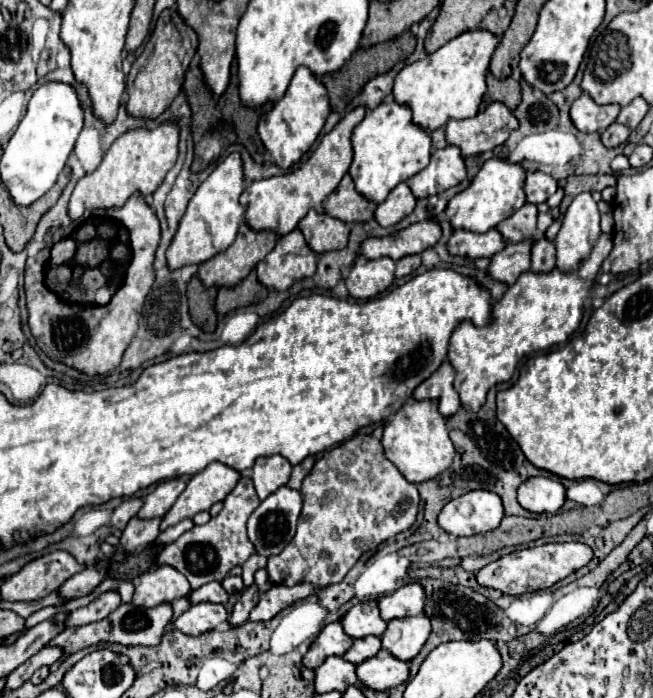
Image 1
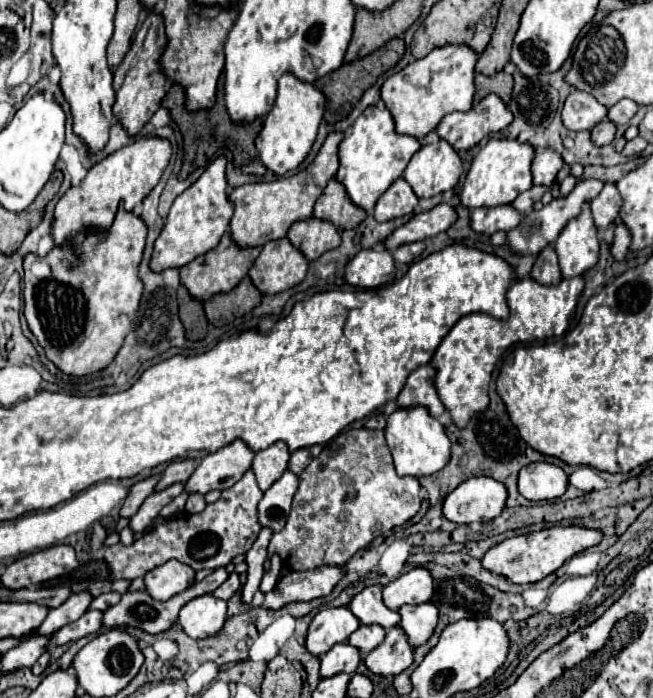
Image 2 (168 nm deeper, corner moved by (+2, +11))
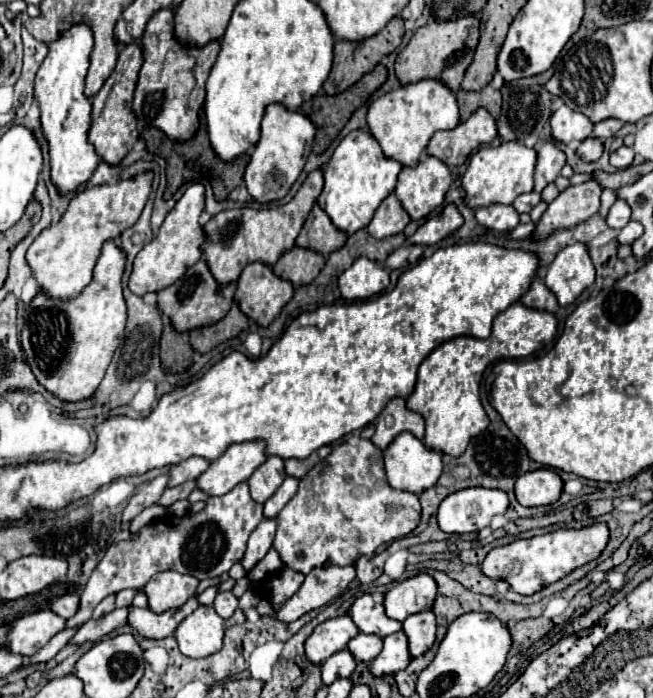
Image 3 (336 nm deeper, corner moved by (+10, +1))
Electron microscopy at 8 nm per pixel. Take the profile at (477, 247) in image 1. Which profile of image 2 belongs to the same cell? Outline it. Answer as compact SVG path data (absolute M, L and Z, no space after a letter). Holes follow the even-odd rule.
M498 205L494 209L478 207L472 211L472 229L492 235L496 231L510 231L522 221L522 213L512 205Z

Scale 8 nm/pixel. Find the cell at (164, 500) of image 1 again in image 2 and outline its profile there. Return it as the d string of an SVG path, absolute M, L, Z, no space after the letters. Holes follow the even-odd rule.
M182 459L182 461L172 461L172 463L166 467L166 471L162 473L162 479L160 479L160 483L156 485L156 489L158 489L158 491L162 491L162 489L170 487L172 483L186 481L186 479L188 479L188 477L194 473L196 465L198 465L198 461L196 461L196 459Z

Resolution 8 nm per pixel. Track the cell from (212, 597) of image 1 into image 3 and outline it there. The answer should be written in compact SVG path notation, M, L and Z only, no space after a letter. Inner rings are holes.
M220 591L220 593L216 595L216 599L214 599L214 609L216 609L216 613L218 613L220 617L224 617L224 619L228 619L228 617L234 613L236 607L238 607L238 599L234 597L232 591Z

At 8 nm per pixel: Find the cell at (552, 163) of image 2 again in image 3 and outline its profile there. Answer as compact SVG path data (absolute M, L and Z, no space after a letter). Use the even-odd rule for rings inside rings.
M544 143L538 149L536 171L534 171L534 191L540 193L548 183L552 183L560 175L560 169L564 167L564 163L566 163L566 155L552 143Z

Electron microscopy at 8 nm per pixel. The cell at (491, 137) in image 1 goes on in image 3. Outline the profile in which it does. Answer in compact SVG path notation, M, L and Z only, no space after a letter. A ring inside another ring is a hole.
M478 109L466 123L460 123L452 131L438 131L426 151L448 167L456 167L462 165L476 147L490 143L496 135L498 129L492 115L486 109Z

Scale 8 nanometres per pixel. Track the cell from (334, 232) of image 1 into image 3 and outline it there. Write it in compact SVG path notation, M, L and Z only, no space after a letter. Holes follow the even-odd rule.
M294 245L292 249L282 253L282 257L274 263L272 269L278 277L288 279L292 281L294 287L298 287L298 285L308 285L320 273L324 263L326 259L322 253Z

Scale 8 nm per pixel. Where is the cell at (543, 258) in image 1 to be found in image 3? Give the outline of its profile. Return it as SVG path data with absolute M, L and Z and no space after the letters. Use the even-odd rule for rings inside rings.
M536 277L532 281L530 289L526 291L526 295L520 301L526 307L532 307L532 309L544 309L544 311L550 311L550 313L558 311L558 301L556 301L554 293L546 287L546 283L544 283L542 277Z

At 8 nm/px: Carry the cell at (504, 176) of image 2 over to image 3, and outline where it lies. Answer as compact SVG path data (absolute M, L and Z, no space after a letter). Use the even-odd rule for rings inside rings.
M516 141L502 143L500 147L482 147L478 153L470 157L468 169L462 177L462 187L466 191L468 207L488 207L494 203L510 205L518 195L530 193L534 187L534 165L536 165L536 151L524 147Z

